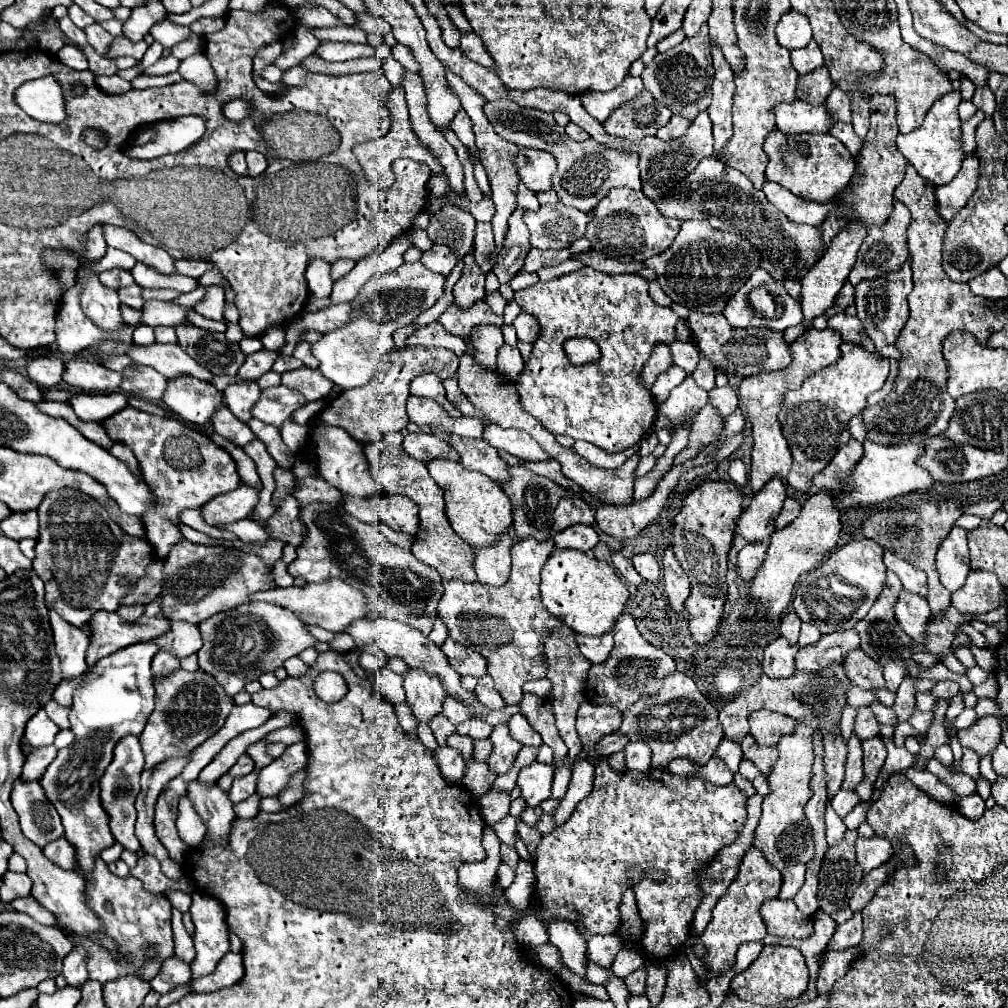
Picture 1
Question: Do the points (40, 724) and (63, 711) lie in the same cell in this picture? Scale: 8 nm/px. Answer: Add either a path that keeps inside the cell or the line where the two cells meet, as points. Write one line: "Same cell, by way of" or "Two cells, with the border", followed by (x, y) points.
Two cells, with the border (42, 709), (47, 713), (47, 716), (49, 716), (49, 718), (53, 720), (55, 724), (57, 724), (57, 726), (59, 726), (60, 729)

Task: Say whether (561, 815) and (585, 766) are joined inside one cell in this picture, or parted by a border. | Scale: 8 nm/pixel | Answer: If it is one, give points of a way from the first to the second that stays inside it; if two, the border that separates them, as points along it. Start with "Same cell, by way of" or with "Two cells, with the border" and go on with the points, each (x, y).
Same cell, by way of (580, 792)

